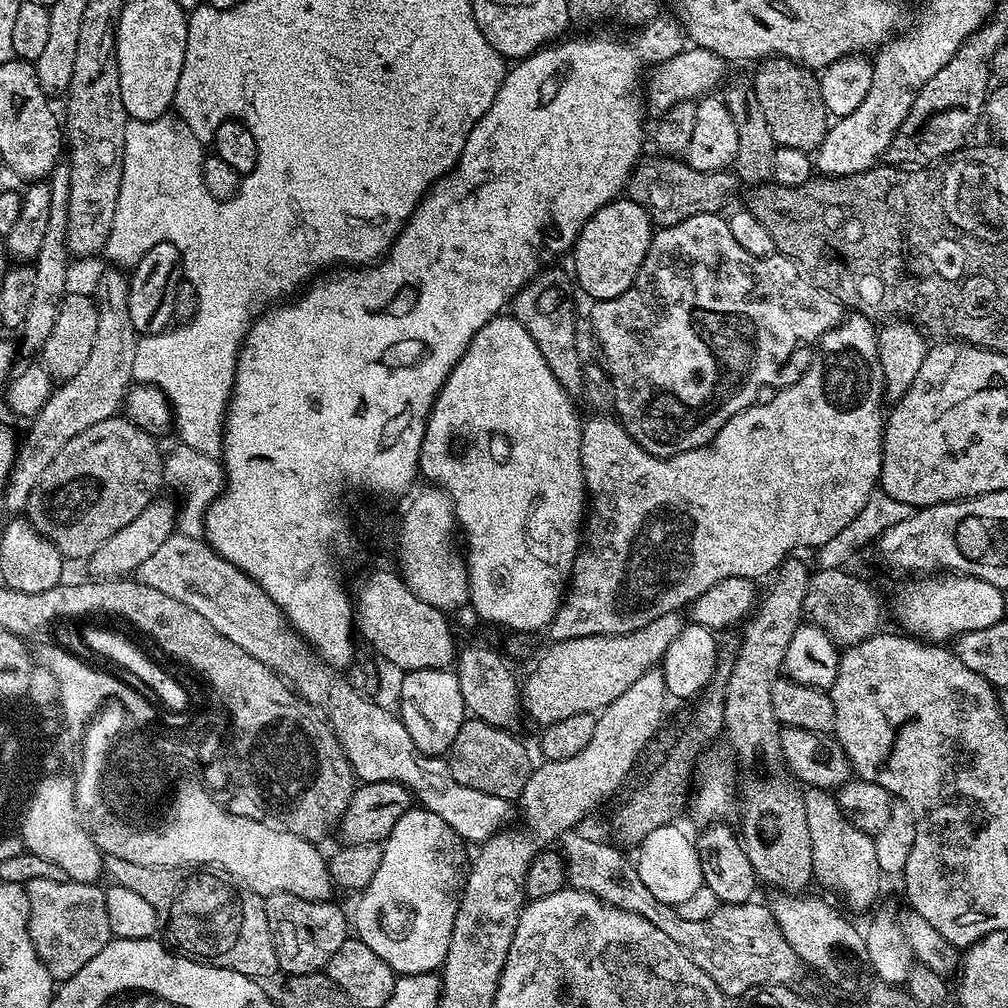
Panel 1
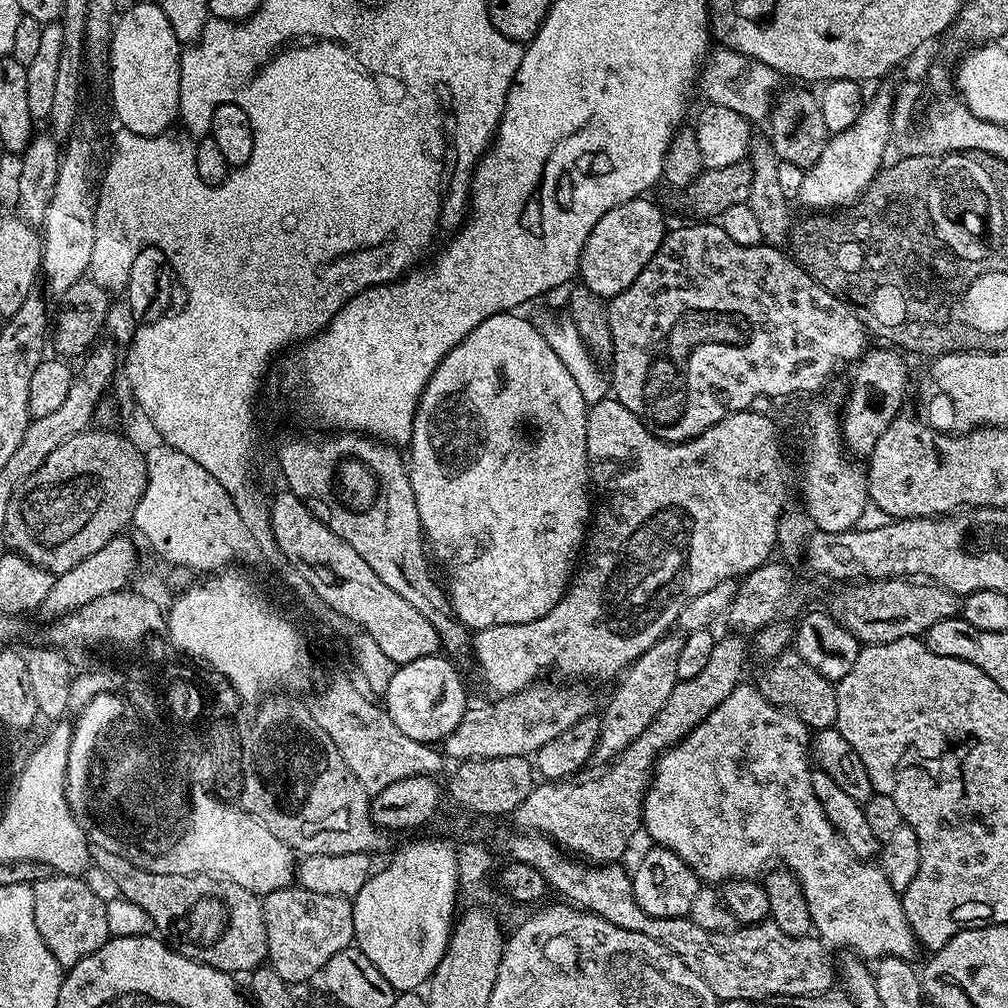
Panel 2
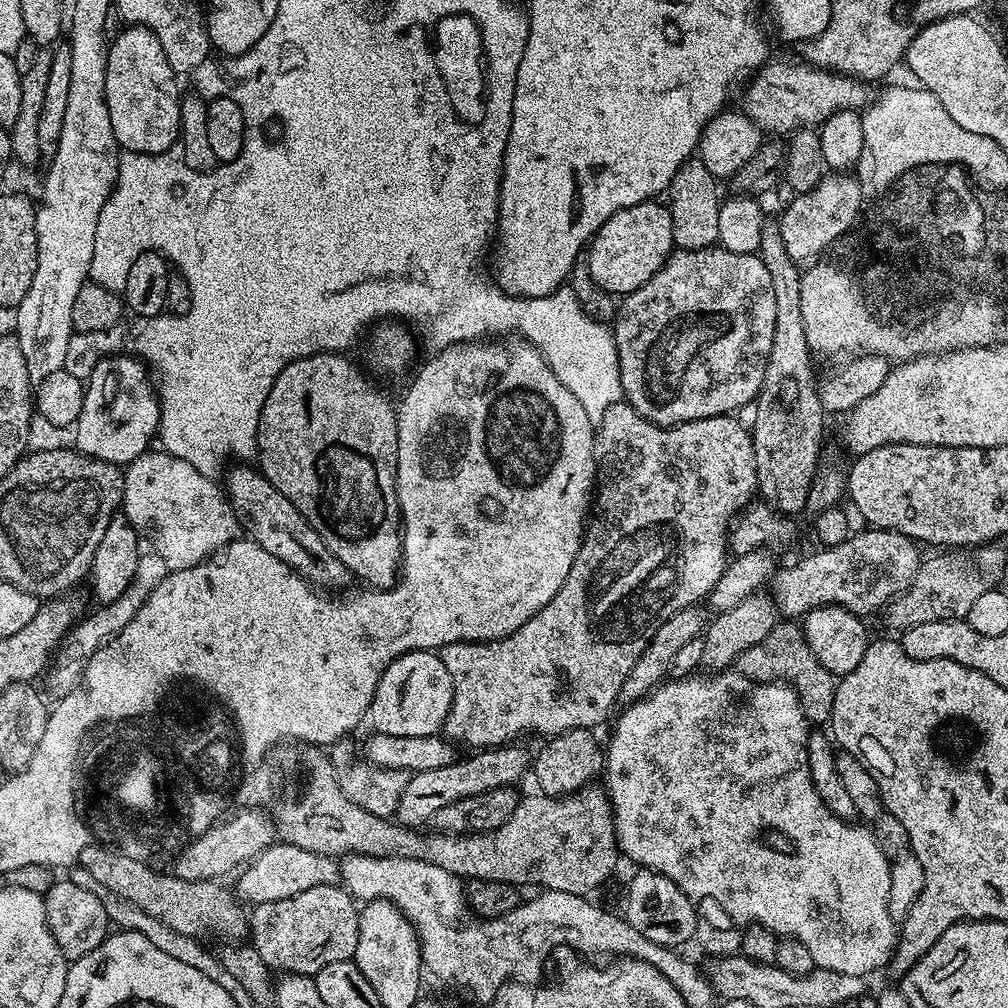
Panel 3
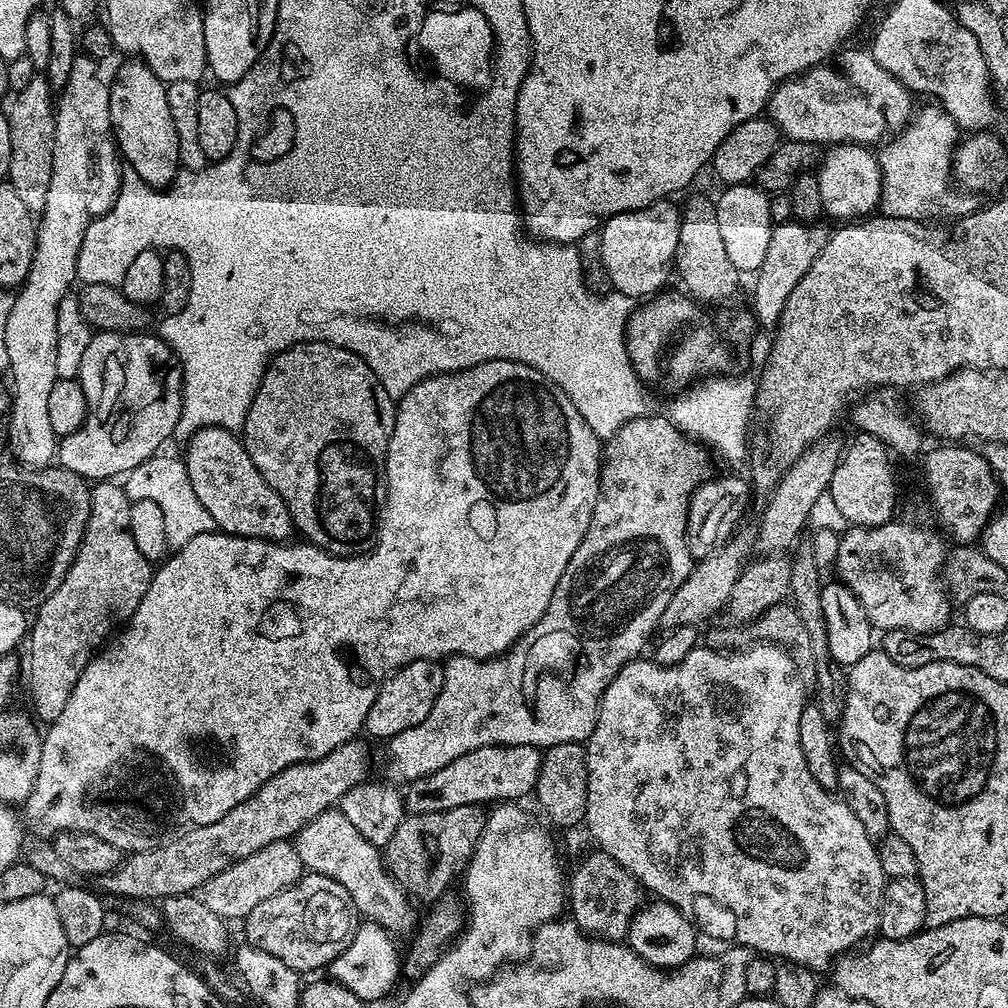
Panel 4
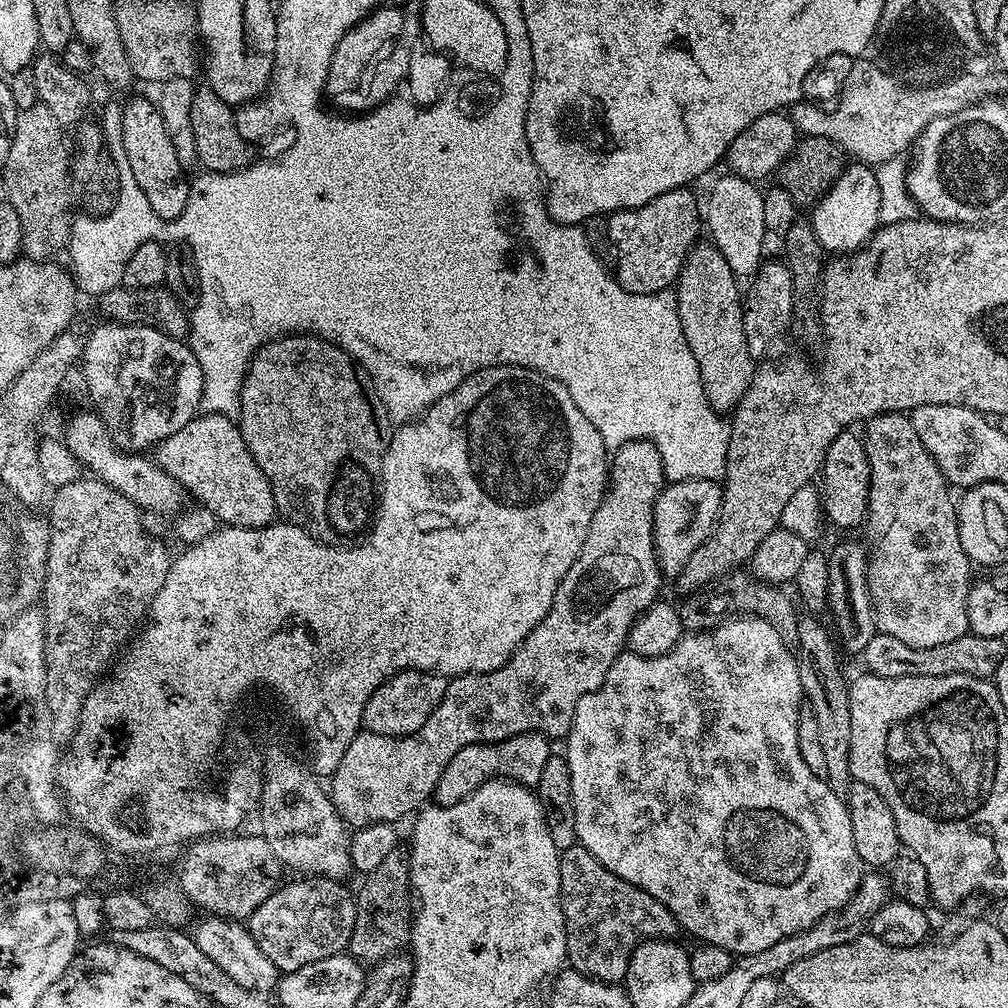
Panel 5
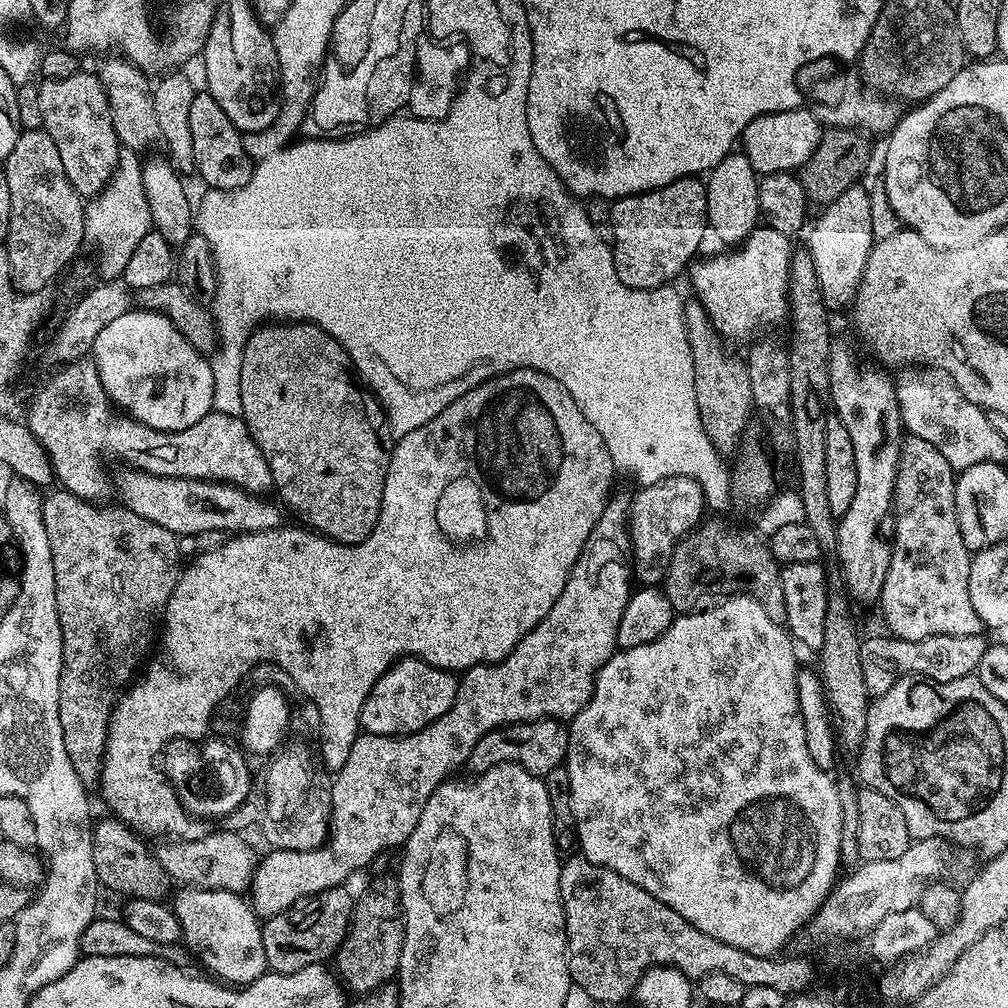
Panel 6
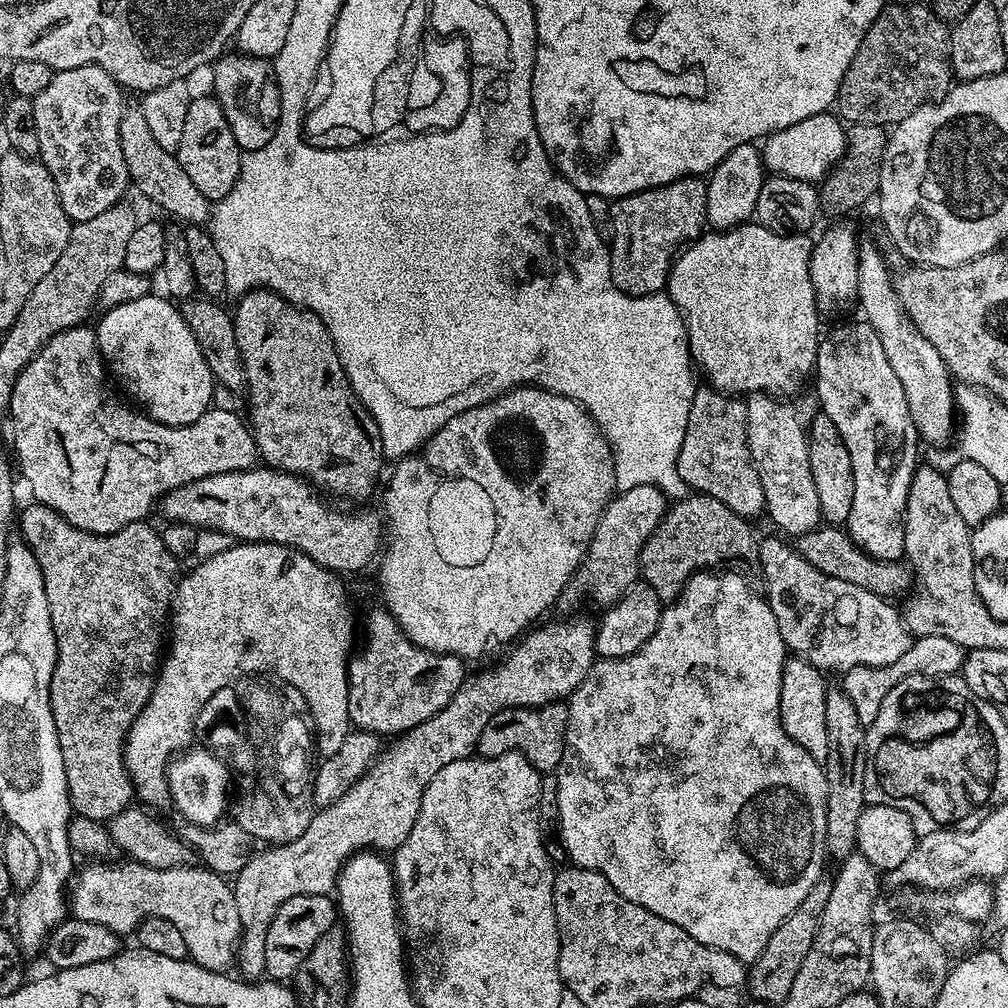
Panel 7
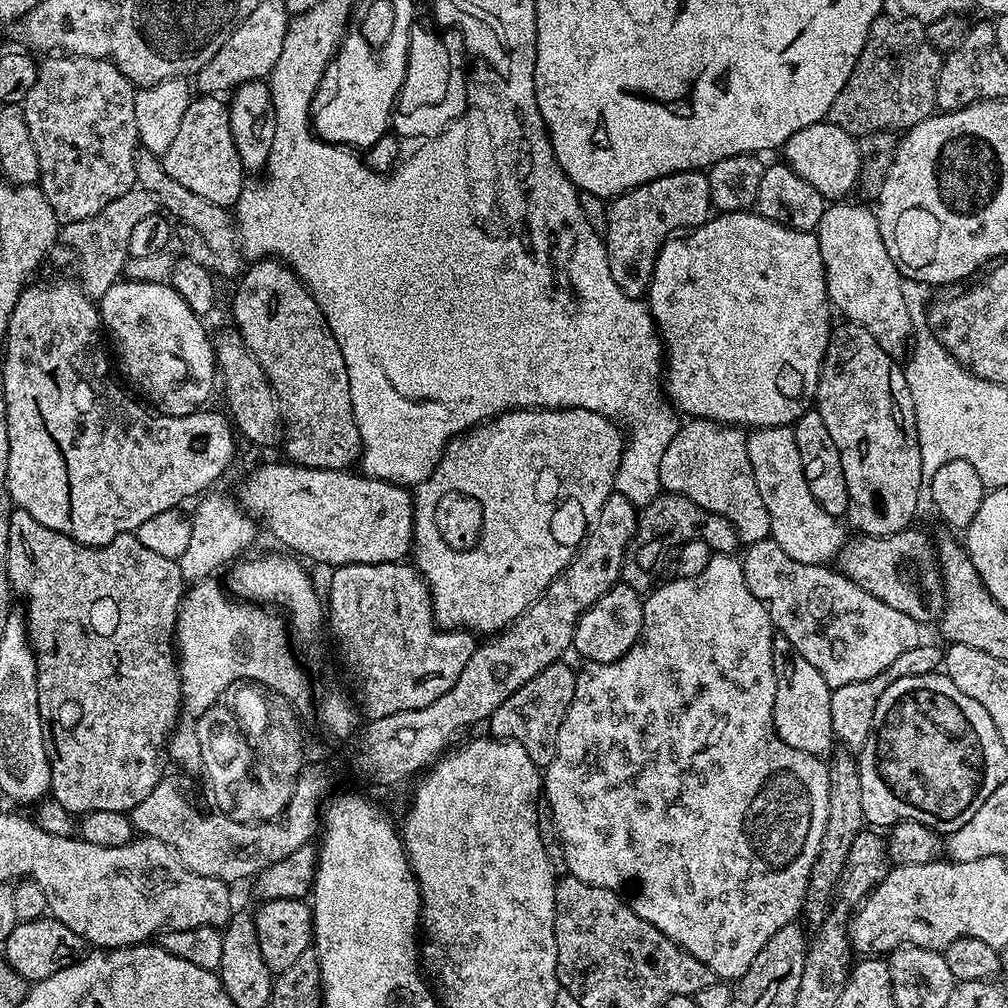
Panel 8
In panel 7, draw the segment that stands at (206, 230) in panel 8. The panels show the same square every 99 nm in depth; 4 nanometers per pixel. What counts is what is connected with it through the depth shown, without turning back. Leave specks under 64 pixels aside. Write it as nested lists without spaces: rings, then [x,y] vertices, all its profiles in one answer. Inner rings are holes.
[[[125,107],[120,127],[120,145],[122,158],[126,158],[126,170],[133,189],[137,188],[146,199],[153,200],[162,211],[185,220],[183,222],[185,225],[207,225],[210,201],[202,194],[202,190],[198,190],[198,186],[194,186],[194,182],[190,182],[186,170],[182,170],[175,155],[158,146],[158,142],[154,142],[154,134],[146,122],[143,107]]]

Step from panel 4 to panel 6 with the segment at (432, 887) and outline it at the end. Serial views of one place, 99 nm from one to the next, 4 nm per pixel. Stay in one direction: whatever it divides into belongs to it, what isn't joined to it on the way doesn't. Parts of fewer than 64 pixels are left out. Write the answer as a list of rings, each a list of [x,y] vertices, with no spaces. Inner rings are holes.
[[[395,879],[376,880],[361,896],[355,897],[352,906],[352,920],[348,923],[348,934],[344,943],[334,953],[335,971],[342,981],[343,987],[352,994],[367,994],[375,992],[400,971],[400,955],[402,954],[402,938],[404,925],[400,922],[400,885]]]

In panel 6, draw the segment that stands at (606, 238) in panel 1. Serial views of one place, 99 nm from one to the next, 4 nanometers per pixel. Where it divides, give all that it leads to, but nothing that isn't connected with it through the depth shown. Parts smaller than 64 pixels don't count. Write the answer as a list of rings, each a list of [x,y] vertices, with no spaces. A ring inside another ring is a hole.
[[[685,178],[683,180],[675,180],[673,184],[667,184],[665,188],[658,188],[655,192],[641,192],[639,196],[625,196],[624,199],[615,201],[611,205],[612,220],[610,223],[610,247],[612,249],[612,257],[614,258],[614,266],[618,278],[624,283],[627,288],[637,288],[643,292],[649,292],[652,288],[663,288],[673,283],[672,279],[679,274],[680,271],[687,269],[689,265],[697,259],[698,253],[696,251],[700,248],[700,243],[704,240],[704,232],[709,231],[708,226],[708,190],[707,187],[699,179]]]

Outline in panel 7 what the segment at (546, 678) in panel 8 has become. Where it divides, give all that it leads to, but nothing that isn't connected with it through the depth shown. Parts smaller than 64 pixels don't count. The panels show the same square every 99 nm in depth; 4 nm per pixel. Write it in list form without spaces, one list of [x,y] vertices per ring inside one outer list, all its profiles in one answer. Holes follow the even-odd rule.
[[[564,702],[545,704],[542,708],[511,708],[502,710],[486,722],[476,743],[475,755],[498,758],[507,752],[520,752],[541,774],[555,773],[562,762],[562,750],[568,725],[568,705]]]

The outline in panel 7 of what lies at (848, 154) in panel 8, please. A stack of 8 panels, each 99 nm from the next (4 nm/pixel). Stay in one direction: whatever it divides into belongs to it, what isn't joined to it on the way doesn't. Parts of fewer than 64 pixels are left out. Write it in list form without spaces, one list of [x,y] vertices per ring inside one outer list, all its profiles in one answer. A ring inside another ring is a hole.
[[[827,111],[814,114],[810,118],[802,118],[802,122],[794,122],[777,132],[769,132],[763,137],[758,156],[763,167],[765,164],[769,168],[767,171],[771,175],[819,182],[844,157],[844,148],[847,145],[845,125],[839,115]]]

